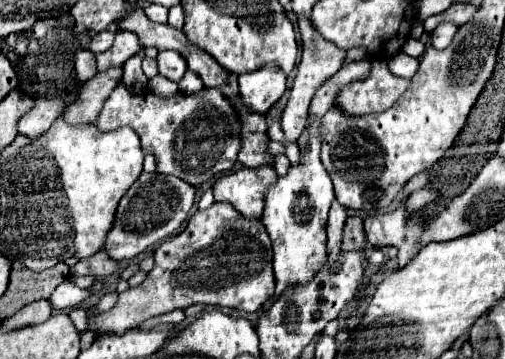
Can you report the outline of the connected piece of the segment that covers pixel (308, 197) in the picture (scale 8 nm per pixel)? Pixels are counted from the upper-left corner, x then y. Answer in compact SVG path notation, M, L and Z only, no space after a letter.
M319 119L313 121L309 127L311 141L309 151L301 153L301 163L291 165L289 173L285 177L279 177L277 183L267 191L265 197L265 211L263 211L263 225L271 237L273 243L273 269L277 279L277 289L273 299L269 299L263 305L263 313L273 305L277 297L285 289L295 285L305 285L311 281L311 277L323 267L327 261L327 213L329 205L335 199L331 177L327 175L319 151L321 151L321 139L319 139Z

